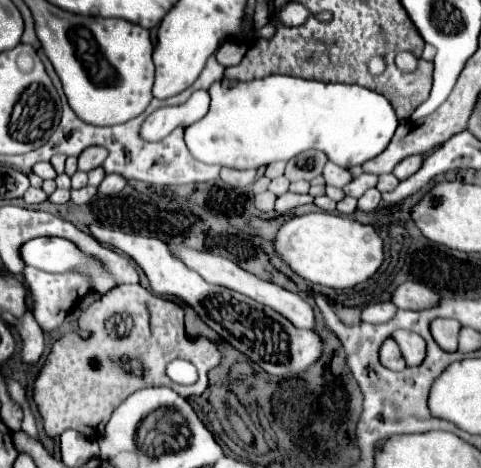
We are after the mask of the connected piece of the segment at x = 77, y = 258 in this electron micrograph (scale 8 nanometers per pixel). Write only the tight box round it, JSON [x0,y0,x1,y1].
[21,237,115,293]

